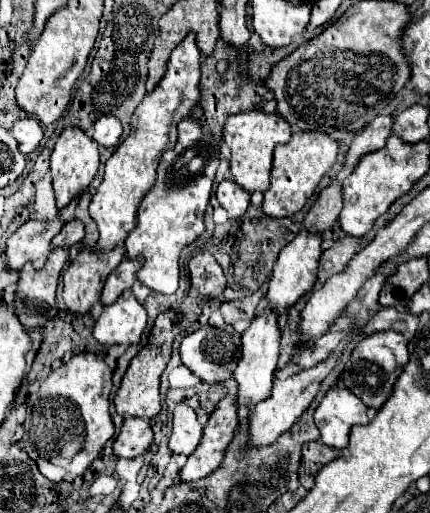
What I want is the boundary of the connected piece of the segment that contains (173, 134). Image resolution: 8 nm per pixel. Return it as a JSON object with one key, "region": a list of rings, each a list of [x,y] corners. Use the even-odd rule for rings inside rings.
{"region":[[[188,34],[178,46],[176,50],[172,52],[170,60],[168,60],[168,70],[166,70],[166,76],[160,80],[160,84],[156,86],[154,92],[148,92],[144,96],[144,100],[140,102],[140,106],[136,108],[134,116],[132,116],[132,132],[128,134],[128,138],[112,152],[110,160],[106,162],[106,168],[104,168],[104,180],[102,184],[98,186],[96,194],[92,196],[92,202],[90,202],[90,216],[94,218],[94,222],[98,224],[98,230],[100,230],[100,238],[98,238],[98,248],[100,250],[112,250],[116,248],[118,244],[122,244],[128,236],[128,232],[132,228],[136,228],[136,214],[138,214],[138,206],[140,202],[144,200],[144,196],[148,194],[148,190],[154,186],[156,182],[156,168],[158,168],[158,162],[162,158],[162,154],[170,148],[170,146],[176,146],[176,140],[178,140],[178,128],[176,124],[190,116],[192,108],[198,104],[198,98],[200,98],[200,92],[198,92],[198,80],[200,80],[200,62],[202,62],[202,56],[196,48],[196,38],[194,34]]]}

